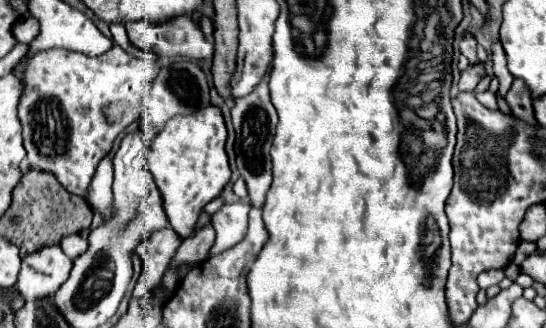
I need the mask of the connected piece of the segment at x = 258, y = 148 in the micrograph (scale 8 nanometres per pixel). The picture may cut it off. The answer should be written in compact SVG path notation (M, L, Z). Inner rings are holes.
M272 64L268 68L266 76L260 80L260 84L256 84L256 88L248 96L234 100L234 108L232 108L232 124L236 130L236 146L234 146L236 148L236 164L238 164L240 176L246 180L248 196L250 196L254 208L264 206L264 198L266 198L266 192L272 182L270 146L272 146L272 140L276 134L278 116L276 116L276 108L274 108L274 104L270 100L270 92L268 92L270 72L272 72Z

